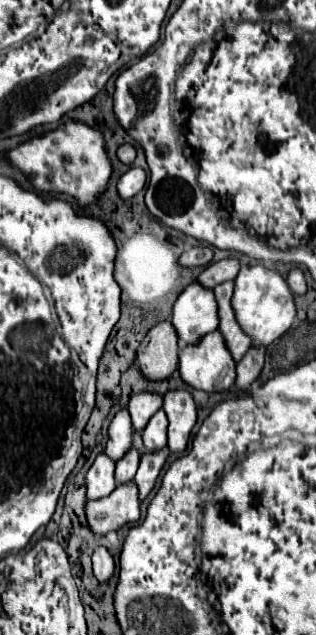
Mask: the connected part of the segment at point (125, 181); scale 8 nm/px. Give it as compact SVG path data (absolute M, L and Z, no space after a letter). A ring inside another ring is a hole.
M129 168L129 172L125 172L125 174L119 178L119 182L117 182L119 196L121 196L121 198L131 198L131 196L135 196L137 192L143 190L145 180L147 180L147 174L145 174L143 168Z

